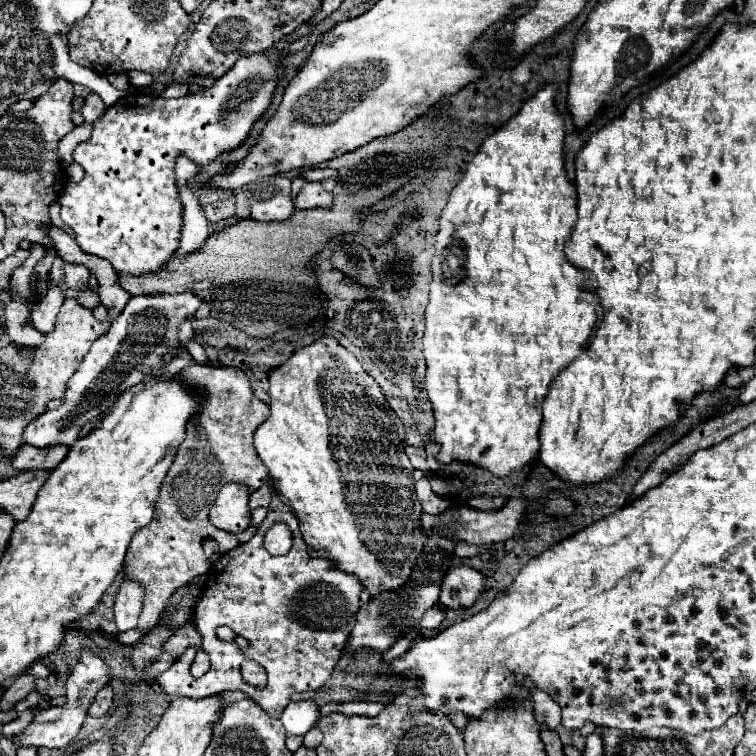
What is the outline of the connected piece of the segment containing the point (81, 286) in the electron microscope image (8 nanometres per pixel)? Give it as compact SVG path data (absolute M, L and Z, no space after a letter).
M62 261L62 271L64 271L64 283L66 283L68 289L78 289L78 291L88 289L90 271L84 265L80 265L80 263L64 263Z

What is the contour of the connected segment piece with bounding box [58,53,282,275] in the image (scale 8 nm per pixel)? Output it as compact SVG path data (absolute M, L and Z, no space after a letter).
M264 53L246 55L224 73L210 89L200 89L194 95L178 99L164 99L160 95L126 95L116 105L108 107L100 119L94 121L92 137L78 143L74 149L74 161L86 171L80 183L68 183L60 193L62 219L76 233L78 245L96 257L108 259L118 273L142 275L158 271L178 249L182 229L182 201L176 187L174 163L180 153L188 155L194 163L206 165L220 153L236 149L248 135L252 123L270 105L274 87L278 83L276 69L280 59L268 59Z

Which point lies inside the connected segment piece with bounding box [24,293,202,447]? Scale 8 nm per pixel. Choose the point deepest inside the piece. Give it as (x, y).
(147, 330)

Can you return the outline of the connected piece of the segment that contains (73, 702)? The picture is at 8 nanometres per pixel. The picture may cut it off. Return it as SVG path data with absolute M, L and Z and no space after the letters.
M88 649L82 651L78 665L74 667L74 671L68 677L68 695L66 695L66 705L62 707L48 707L48 709L38 709L32 707L34 711L34 719L32 723L22 731L22 735L18 737L18 747L22 745L34 745L34 747L64 747L68 741L72 741L78 733L78 729L84 723L84 717L88 713L88 707L92 705L96 693L106 687L112 681L110 675L110 667L106 665L104 659L100 659L98 655L90 653Z

